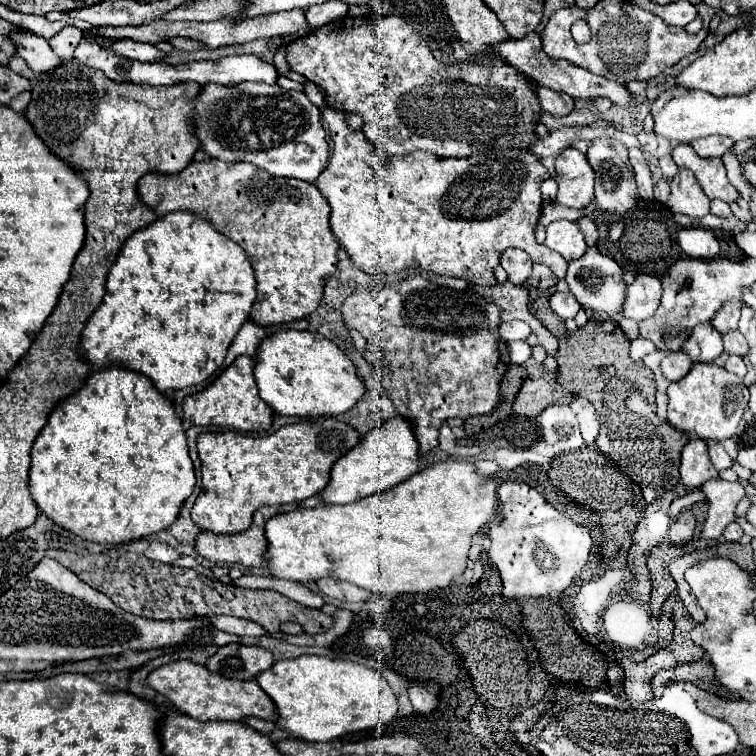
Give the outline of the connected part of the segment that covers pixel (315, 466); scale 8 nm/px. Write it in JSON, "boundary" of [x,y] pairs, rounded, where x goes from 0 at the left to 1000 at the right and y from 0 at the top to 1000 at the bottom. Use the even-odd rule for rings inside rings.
{"boundary":[[[444,554],[397,557],[376,562],[349,578],[310,570],[265,573],[262,602],[267,610],[265,652],[254,668],[254,689],[267,702],[317,705],[333,692],[333,679],[347,668],[402,663],[437,639],[439,615],[476,583],[476,573]]]}

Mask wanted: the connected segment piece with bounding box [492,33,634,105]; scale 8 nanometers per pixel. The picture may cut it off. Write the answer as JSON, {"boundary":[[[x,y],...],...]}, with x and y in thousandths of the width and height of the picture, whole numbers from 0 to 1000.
{"boundary":[[[698,44],[696,49],[690,52],[669,52],[669,54],[661,54],[661,60],[651,60],[651,65],[664,73],[677,89],[683,89],[688,97],[714,107],[714,112],[725,115],[725,118],[733,118],[733,120],[746,120],[751,123],[757,131],[770,131],[770,134],[788,134],[794,128],[802,128],[807,131],[812,139],[831,139],[839,134],[839,123],[831,120],[831,115],[825,110],[817,110],[817,107],[810,107],[810,104],[802,104],[802,102],[794,102],[794,99],[786,99],[786,97],[778,97],[775,91],[767,91],[767,89],[759,89],[754,86],[751,81],[733,81],[728,78],[720,67],[717,67],[717,49],[712,44]]]}

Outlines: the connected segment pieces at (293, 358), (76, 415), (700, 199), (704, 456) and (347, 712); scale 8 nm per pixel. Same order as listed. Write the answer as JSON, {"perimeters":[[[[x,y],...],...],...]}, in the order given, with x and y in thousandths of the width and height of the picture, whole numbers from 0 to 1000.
{"perimeters":[[[[370,435],[349,448],[349,456],[344,456],[336,475],[336,501],[344,515],[344,525],[368,549],[450,549],[466,541],[481,522],[481,509],[474,501],[466,478],[455,472],[437,448],[413,438]]],[[[159,483],[122,493],[95,525],[77,530],[42,589],[42,660],[71,692],[114,716],[167,718],[225,697],[257,642],[249,583],[230,533],[217,520],[206,520],[196,499]]],[[[899,224],[899,229],[886,239],[886,261],[881,266],[884,276],[910,287],[934,287],[939,282],[939,263],[918,239],[918,229]]],[[[913,581],[902,594],[899,631],[910,647],[923,647],[931,636],[950,631],[950,623],[942,618],[934,586],[929,581]]],[[[397,866],[392,872],[370,872],[362,877],[360,885],[344,890],[339,901],[365,933],[368,948],[362,959],[381,967],[386,975],[394,975],[402,980],[439,980],[460,970],[503,962],[516,956],[526,940],[524,919],[505,893],[500,893],[495,885],[484,880],[455,874],[455,872],[437,872],[437,869],[421,869],[421,866]]]]}

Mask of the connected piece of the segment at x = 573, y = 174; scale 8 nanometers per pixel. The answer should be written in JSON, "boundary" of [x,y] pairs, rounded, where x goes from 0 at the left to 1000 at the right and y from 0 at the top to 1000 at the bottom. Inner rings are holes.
{"boundary":[[[746,197],[735,208],[735,266],[746,274],[772,276],[786,261],[786,229],[778,210],[765,197]]]}

